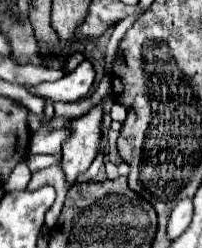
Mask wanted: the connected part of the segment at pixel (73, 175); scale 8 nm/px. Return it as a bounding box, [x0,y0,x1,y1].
[60,105,103,187]

